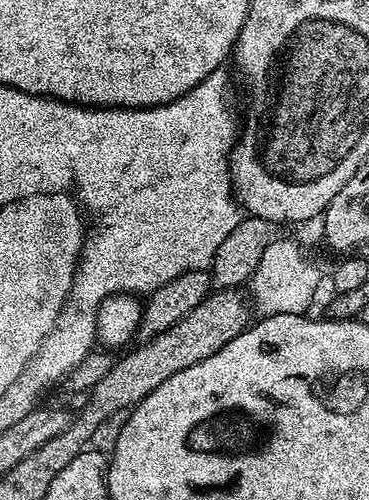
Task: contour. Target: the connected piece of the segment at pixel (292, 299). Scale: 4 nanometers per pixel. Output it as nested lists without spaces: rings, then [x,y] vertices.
[[[274,239],[264,249],[259,266],[249,279],[248,289],[252,291],[250,297],[259,316],[305,314],[318,289],[318,269],[302,254],[302,249],[296,242]]]

